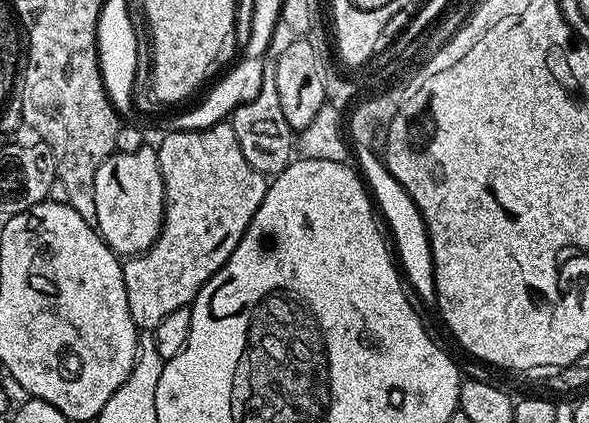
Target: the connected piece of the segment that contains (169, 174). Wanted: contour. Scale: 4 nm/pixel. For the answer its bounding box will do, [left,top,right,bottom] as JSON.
[121,122,267,330]

